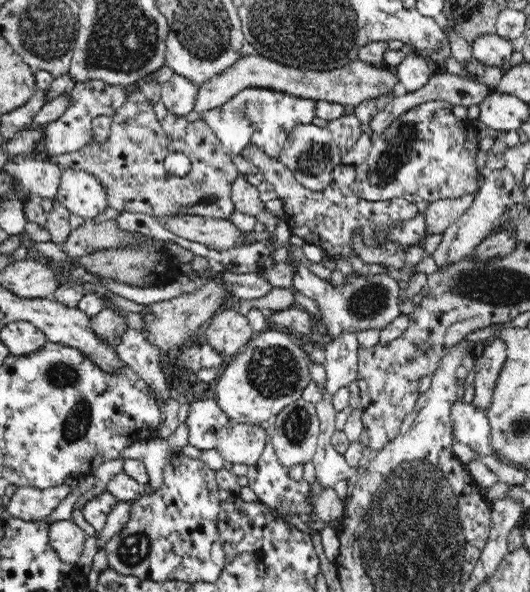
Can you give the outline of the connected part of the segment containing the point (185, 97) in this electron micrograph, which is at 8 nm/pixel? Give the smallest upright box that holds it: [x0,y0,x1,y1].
[160,74,200,116]

